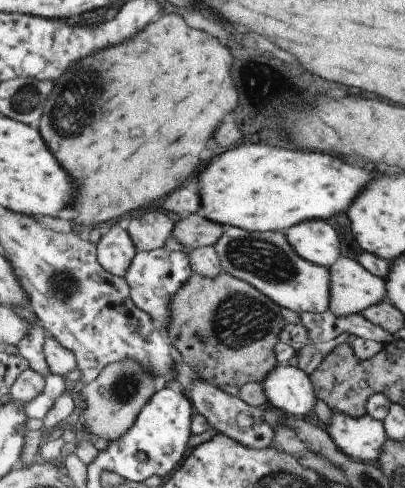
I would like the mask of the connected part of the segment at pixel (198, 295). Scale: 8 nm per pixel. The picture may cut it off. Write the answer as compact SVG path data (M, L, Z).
M194 272L191 279L177 292L172 302L172 320L169 320L168 337L171 339L171 344L181 361L184 361L187 366L190 366L201 379L205 379L207 382L214 384L218 387L222 386L245 386L247 383L261 383L272 370L277 368L277 364L280 364L277 360L276 346L279 344L279 336L283 329L289 329L285 325L285 320L281 316L281 305L273 302L265 293L262 293L260 289L255 288L250 282L244 281L243 279L234 277L229 273L221 273L217 278L209 278L201 276L198 272Z

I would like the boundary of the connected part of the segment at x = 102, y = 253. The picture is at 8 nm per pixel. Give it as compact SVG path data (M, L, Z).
M125 223L114 224L98 242L98 259L109 272L125 279L137 256L137 247Z

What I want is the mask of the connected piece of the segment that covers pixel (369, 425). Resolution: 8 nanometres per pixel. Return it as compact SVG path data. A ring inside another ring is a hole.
M343 412L330 413L329 422L321 426L331 442L352 459L375 464L381 454L381 444L389 439L381 421L367 414L355 418Z

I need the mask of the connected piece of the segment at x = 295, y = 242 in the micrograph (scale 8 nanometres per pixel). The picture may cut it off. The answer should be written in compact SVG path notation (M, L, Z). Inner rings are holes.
M307 220L289 228L289 242L299 256L326 269L331 267L341 254L337 232L325 220Z

